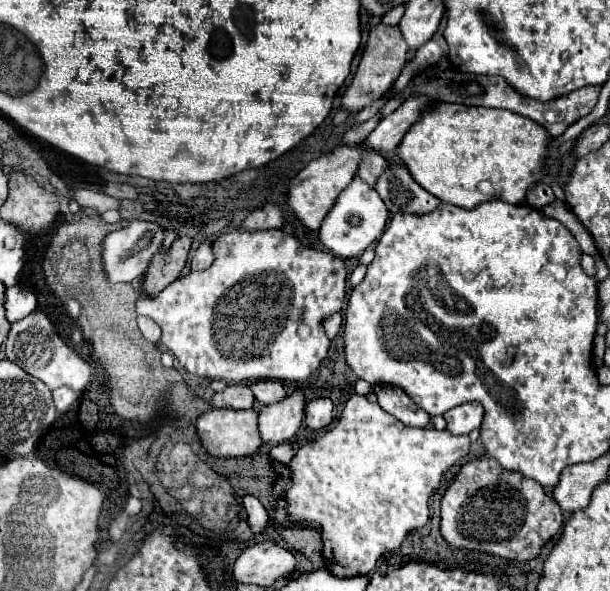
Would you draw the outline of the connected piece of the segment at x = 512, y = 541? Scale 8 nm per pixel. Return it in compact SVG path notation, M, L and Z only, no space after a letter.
M494 457L462 465L440 503L440 531L444 539L462 549L482 551L514 561L530 561L564 523L558 503L542 485L518 471L504 469Z

